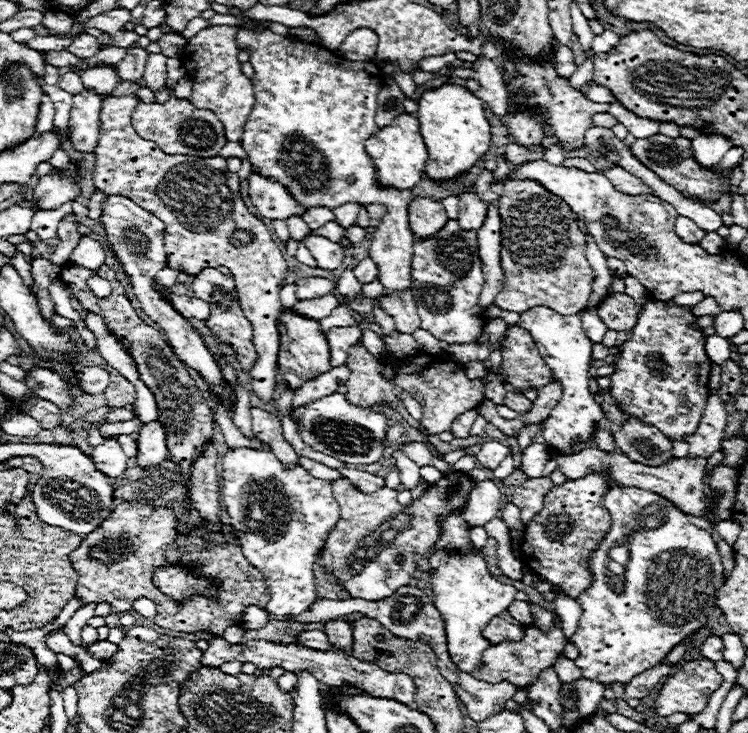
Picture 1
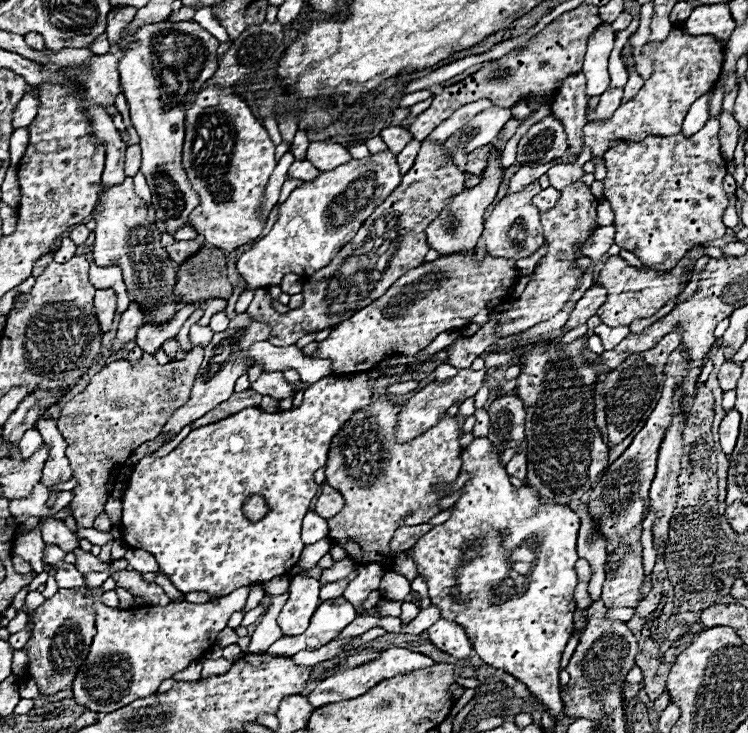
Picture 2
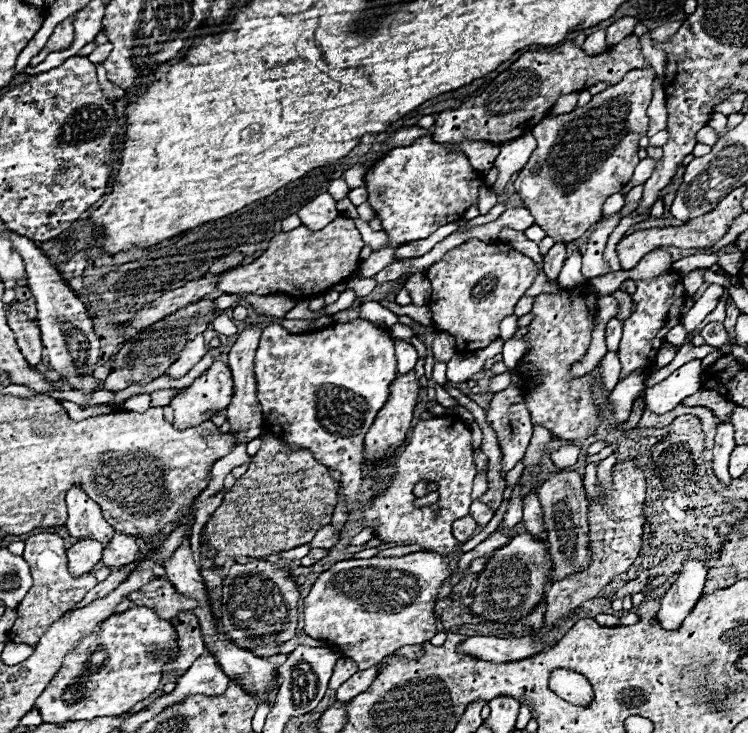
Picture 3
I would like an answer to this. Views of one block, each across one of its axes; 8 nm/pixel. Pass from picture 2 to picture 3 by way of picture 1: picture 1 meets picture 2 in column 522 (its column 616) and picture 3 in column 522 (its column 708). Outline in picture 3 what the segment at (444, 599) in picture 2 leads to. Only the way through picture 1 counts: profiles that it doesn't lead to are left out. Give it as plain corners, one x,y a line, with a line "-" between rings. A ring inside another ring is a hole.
528,532
518,534
514,540
510,540
506,546
494,552
492,560
478,576
470,612
500,624
518,622
522,616
530,614
530,610
544,596
546,586
550,584
550,564
552,562
546,542
536,542

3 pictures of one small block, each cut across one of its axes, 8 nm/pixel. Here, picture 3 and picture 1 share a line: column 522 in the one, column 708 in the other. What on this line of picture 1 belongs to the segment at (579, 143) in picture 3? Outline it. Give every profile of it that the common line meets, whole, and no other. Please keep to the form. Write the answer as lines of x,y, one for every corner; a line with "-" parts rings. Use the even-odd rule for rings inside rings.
656,134
656,136
648,136
644,140
638,138
630,148
632,148
632,154
648,170
652,170
656,176
660,176
660,180
664,180
666,184
672,184
680,194
684,194
690,200
696,200
700,204
716,202
730,188
730,172
732,172
732,168
716,170
716,168
700,166
696,162
694,154
692,154
692,140
690,138
678,136
676,140
672,140
672,138
664,136
664,134

